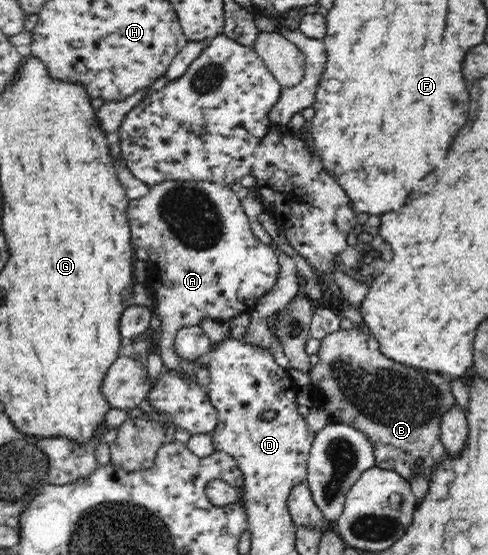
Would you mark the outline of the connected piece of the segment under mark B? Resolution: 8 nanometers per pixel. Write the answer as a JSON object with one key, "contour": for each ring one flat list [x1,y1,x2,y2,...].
{"contour":[[361,327,335,331,322,338,321,342,319,361,309,372,316,406,325,411,332,422,347,424,370,440,374,447,375,467,393,470,408,482,417,476,431,482,438,464,447,458,441,441,443,416,459,403,452,393,452,378,387,358,380,351,379,341,374,335]]}

